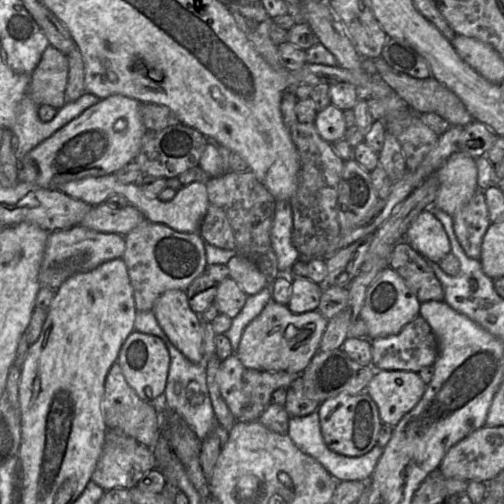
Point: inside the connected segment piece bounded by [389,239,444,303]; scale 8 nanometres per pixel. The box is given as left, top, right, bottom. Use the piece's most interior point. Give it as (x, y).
(415, 270)

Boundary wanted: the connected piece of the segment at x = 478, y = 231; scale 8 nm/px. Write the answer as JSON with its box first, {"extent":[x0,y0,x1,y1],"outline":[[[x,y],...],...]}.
{"extent":[452,190,491,260],"outline":[[[478,190],[452,217],[454,233],[464,253],[480,260],[483,238],[491,224],[484,191]]]}

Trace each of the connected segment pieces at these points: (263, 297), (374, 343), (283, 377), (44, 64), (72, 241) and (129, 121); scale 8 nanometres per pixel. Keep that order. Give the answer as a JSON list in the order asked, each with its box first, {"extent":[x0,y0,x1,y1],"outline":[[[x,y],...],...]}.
[{"extent":[224,286,272,354],"outline":[[[266,286],[259,293],[248,296],[241,311],[232,319],[231,327],[224,333],[230,341],[233,354],[238,350],[244,329],[262,312],[272,299],[270,289]]]},{"extent":[370,315,438,373],"outline":[[[418,315],[398,334],[370,340],[372,364],[378,371],[410,371],[418,373],[422,368],[432,366],[438,358],[438,341],[430,325]]]},{"extent":[237,368,300,422],"outline":[[[245,368],[242,380],[246,405],[237,421],[252,422],[259,419],[272,400],[272,394],[279,388],[287,389],[300,374],[286,371],[260,371]]]},{"extent":[28,45,68,110],"outline":[[[48,45],[32,72],[28,94],[39,105],[50,105],[57,110],[66,104],[68,60],[61,51]]]},{"extent":[39,224,125,291],"outline":[[[80,224],[48,234],[43,261],[39,271],[41,287],[56,291],[68,278],[91,271],[104,262],[123,257],[125,236],[91,230]]]},{"extent":[18,94,147,189],"outline":[[[119,94],[99,100],[19,160],[18,181],[58,189],[69,181],[113,174],[133,162],[147,131],[140,106],[139,101]]]}]

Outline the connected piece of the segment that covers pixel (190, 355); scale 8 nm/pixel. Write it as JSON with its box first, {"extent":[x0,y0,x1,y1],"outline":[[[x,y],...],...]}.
{"extent":[152,291,203,363],"outline":[[[165,291],[155,301],[152,311],[171,343],[189,361],[203,363],[200,315],[190,308],[186,291]]]}

